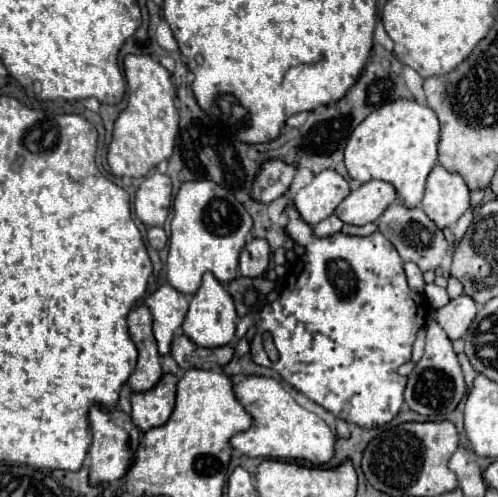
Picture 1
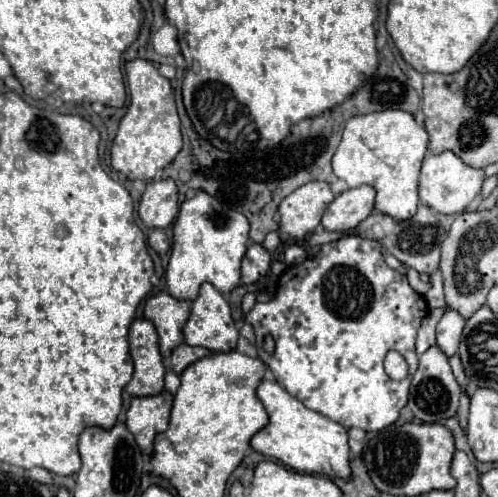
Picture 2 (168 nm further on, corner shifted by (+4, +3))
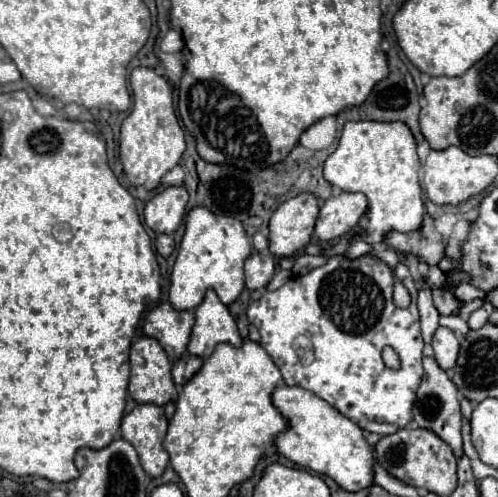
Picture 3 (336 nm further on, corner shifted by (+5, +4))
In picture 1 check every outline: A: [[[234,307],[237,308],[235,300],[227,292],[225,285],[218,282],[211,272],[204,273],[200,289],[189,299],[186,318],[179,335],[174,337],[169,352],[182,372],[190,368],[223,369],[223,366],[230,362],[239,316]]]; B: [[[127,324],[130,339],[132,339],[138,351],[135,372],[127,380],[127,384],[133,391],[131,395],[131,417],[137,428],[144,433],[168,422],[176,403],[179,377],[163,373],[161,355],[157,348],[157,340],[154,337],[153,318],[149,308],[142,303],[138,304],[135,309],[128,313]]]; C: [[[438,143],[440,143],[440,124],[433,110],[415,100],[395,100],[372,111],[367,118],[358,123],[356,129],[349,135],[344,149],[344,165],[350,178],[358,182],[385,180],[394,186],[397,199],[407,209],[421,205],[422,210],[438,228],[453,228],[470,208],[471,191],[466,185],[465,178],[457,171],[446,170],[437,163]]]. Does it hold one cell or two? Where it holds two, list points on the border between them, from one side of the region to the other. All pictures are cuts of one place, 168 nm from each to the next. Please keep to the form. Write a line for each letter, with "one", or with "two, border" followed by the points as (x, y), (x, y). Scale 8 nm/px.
A: two, border (180, 332), (203, 348), (232, 345)
B: two, border (163, 373), (157, 383), (151, 388), (133, 393)
C: two, border (437, 163), (427, 174), (421, 204)

